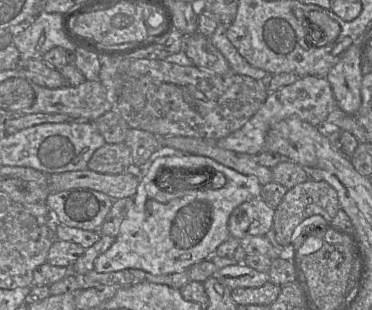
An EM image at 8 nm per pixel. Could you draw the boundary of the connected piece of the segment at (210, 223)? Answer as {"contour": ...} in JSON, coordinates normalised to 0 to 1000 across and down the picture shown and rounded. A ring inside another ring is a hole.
{"contour":[[[430,474],[430,481],[422,487],[422,500],[417,500],[409,516],[390,535],[390,542],[368,552],[374,558],[374,594],[368,600],[366,623],[358,635],[358,661],[341,684],[336,703],[331,706],[320,752],[315,765],[309,768],[309,777],[304,787],[293,797],[290,806],[285,806],[280,816],[274,816],[253,845],[253,871],[266,881],[288,881],[288,877],[312,877],[323,871],[336,868],[374,868],[384,871],[390,877],[414,884],[414,887],[444,887],[444,884],[462,884],[462,881],[481,881],[500,874],[508,861],[513,861],[519,852],[546,842],[551,835],[562,835],[578,813],[581,800],[605,774],[610,774],[618,765],[618,752],[613,742],[613,706],[621,690],[621,684],[648,661],[656,652],[699,639],[699,619],[704,597],[696,590],[694,577],[685,568],[664,568],[653,565],[648,558],[640,558],[637,552],[618,545],[578,516],[554,506],[554,503],[532,503],[532,500],[513,500],[513,497],[497,497],[492,490],[484,490],[478,484],[470,484],[465,477],[449,477],[449,474]],[[575,558],[594,558],[605,571],[605,597],[594,606],[570,606],[565,603],[565,590],[570,590],[570,568]],[[444,571],[446,584],[476,584],[489,587],[492,594],[492,629],[487,635],[476,635],[462,642],[460,648],[449,655],[430,655],[414,642],[406,642],[395,629],[392,603],[395,594],[401,594],[409,584],[430,584],[430,577]]]}

